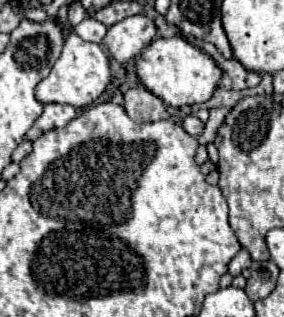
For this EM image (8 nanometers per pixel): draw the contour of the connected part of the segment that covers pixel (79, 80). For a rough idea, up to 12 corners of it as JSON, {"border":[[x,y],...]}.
{"border":[[70,33],[36,99],[88,107],[110,79],[98,43]]}

